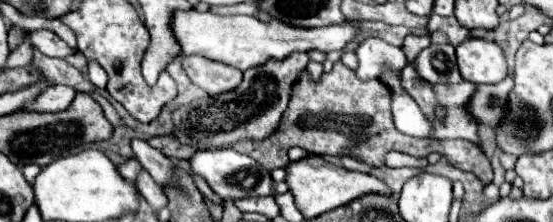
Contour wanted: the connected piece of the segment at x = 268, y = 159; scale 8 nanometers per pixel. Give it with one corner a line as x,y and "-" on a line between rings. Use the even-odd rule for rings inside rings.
335,62
333,70
323,72
319,80
311,80
307,70
299,74
299,78
295,80
291,88
289,106
283,112
283,118
271,136
263,140
239,140
231,146
221,146
221,148
231,148
235,152
247,154
253,160
257,160
263,168
275,170
287,164
287,150
291,146
301,146
309,154
317,154
317,156
325,156
325,154
343,156
347,152
353,152
357,160
373,168
385,166
385,154
391,150
407,152
411,156
429,156
431,152
439,152
453,166
473,172
485,184
489,184
493,178
489,160
479,150
479,146
475,146
469,140
443,142
443,140
413,138
413,136
401,134
391,120
391,98
389,98
387,86
377,78
367,80
367,82
359,80
355,72
343,66
341,62

